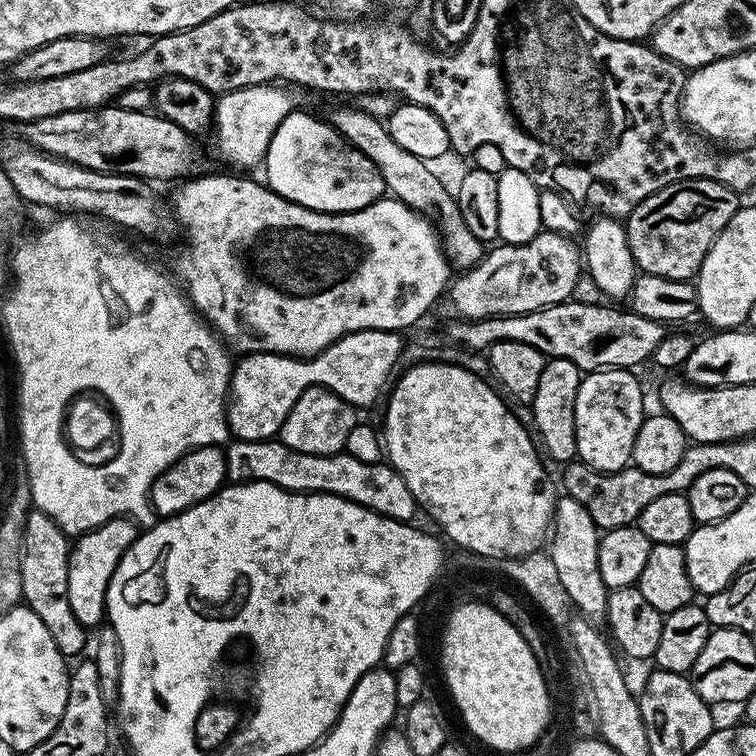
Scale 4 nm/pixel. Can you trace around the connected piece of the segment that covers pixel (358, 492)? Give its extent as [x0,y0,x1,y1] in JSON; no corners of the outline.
[225,438,402,513]

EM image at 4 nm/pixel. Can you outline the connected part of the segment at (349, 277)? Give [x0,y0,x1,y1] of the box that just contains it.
[170,174,450,357]

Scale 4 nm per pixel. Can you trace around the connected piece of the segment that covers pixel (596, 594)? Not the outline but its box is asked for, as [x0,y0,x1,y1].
[550,494,610,626]

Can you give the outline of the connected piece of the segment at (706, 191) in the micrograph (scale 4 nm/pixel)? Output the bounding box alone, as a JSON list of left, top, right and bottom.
[626,180,737,281]

